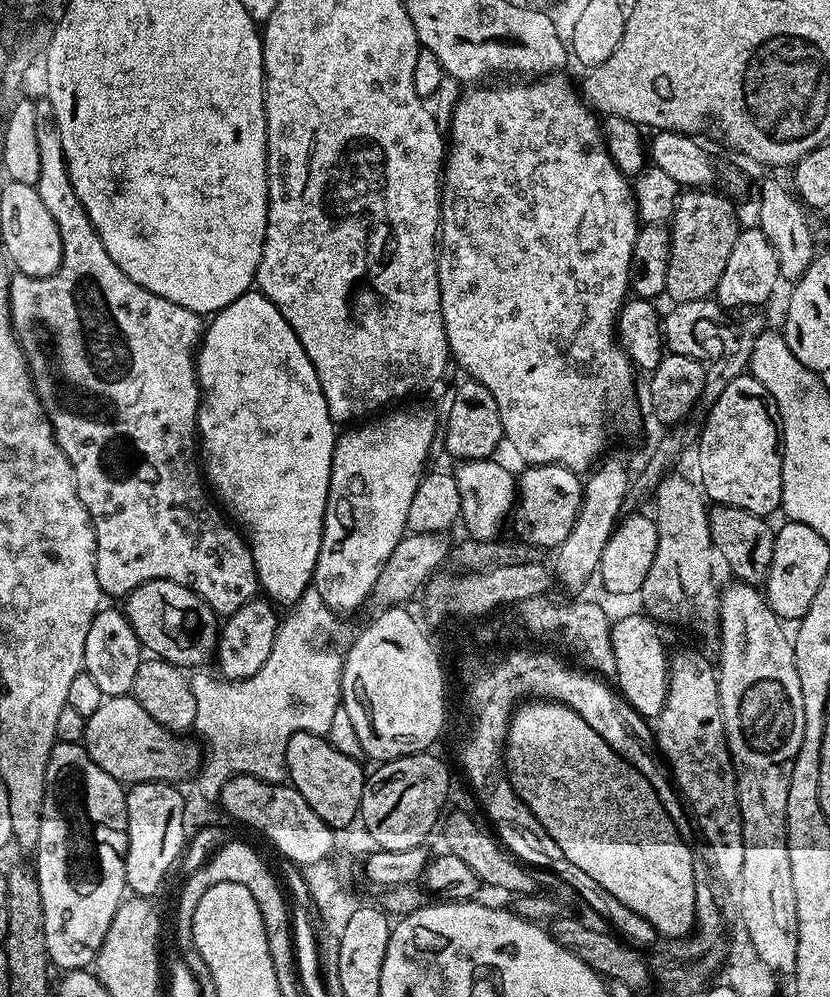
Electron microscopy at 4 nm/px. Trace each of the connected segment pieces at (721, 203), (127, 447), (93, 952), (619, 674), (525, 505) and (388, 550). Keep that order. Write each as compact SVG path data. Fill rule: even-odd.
M716 190L681 191L670 221L671 244L665 284L669 301L681 304L703 300L715 293L722 270L726 270L726 262L730 262L730 250L734 250L734 242L742 231L734 205L727 195Z
M40 98L35 101L35 106L38 158L42 165L35 186L42 198L42 203L46 205L46 210L50 210L50 218L54 218L58 226L58 234L62 234L62 262L54 274L41 280L19 274L13 275L9 282L9 310L12 315L12 328L27 360L28 371L32 373L32 383L36 385L36 394L40 398L40 404L44 407L44 413L48 415L48 421L52 424L52 431L56 434L58 446L64 451L72 467L72 473L76 479L76 497L80 499L82 506L86 506L96 531L98 586L105 597L123 598L138 586L151 580L169 580L194 590L194 594L201 596L216 611L217 617L233 616L247 600L257 595L258 581L252 551L249 550L245 537L229 523L225 513L215 503L212 505L208 501L209 493L206 491L206 484L202 479L202 468L198 463L196 415L202 403L202 393L200 384L196 380L195 355L202 335L201 313L186 310L146 290L127 276L114 262L114 258L110 258L110 254L106 254L106 246L102 246L102 238L98 238L98 230L94 230L86 206L82 206L70 182L68 163L62 150L62 138L56 125L56 119L52 117L52 104L47 98Z
M56 743L44 775L42 827L34 849L34 871L42 894L44 937L48 959L64 972L88 970L96 963L106 930L126 896L124 857L128 851L128 797L125 785L115 780L90 758L83 743Z
M647 615L624 616L611 625L612 650L616 667L615 683L621 696L640 716L655 718L660 715L668 693L669 653L664 653L660 641L661 629L657 621ZM620 683L620 684L619 684Z
M534 464L523 469L525 472L518 476L518 499L514 507L514 520L516 518L515 535L520 540L533 544L545 550L555 550L562 542L566 542L566 534L574 526L578 518L578 510L582 506L584 489L577 473L561 464Z
M404 408L401 412L387 412L380 414L385 416L377 415L372 418L377 420L369 419L367 422L357 423L349 427L352 428L349 432L341 431L336 437L322 542L312 575L312 584L318 594L322 594L322 602L326 602L333 614L352 612L363 600L365 603L371 597L372 588L378 582L386 558L394 554L394 546L398 546L400 539L406 535L410 502L414 498L414 490L418 490L425 475L424 463L428 460L432 439L435 436L437 439L438 436L438 420L436 424L435 414L424 408Z

